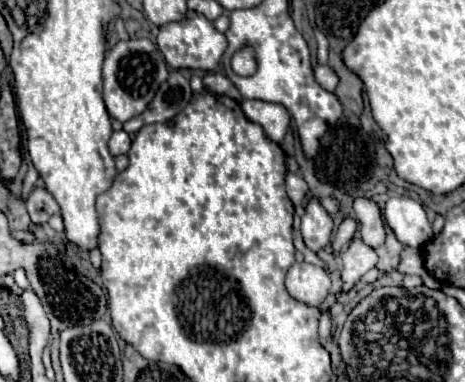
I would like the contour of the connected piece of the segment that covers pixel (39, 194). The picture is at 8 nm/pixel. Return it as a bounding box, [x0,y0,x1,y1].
[27,186,59,224]

